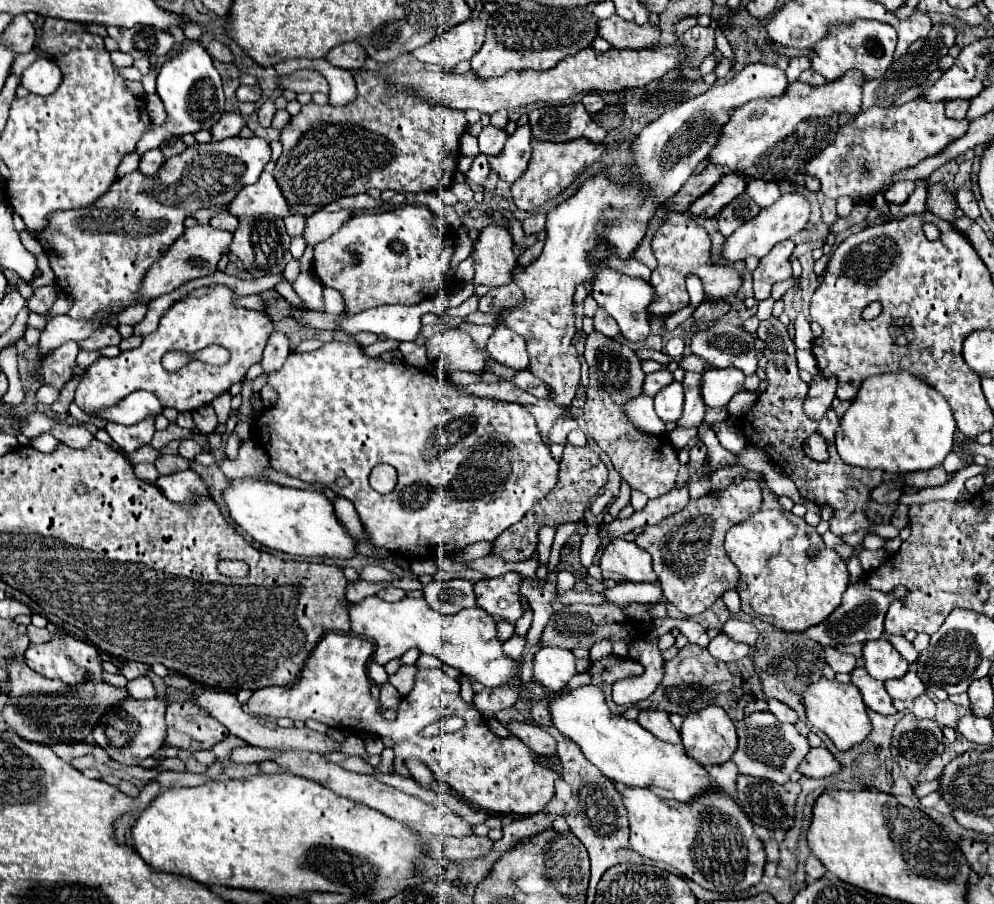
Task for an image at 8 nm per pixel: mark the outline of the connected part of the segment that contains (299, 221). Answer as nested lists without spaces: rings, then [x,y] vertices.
[[[292,214],[292,216],[284,218],[284,226],[286,226],[286,230],[288,230],[290,236],[298,236],[298,234],[302,234],[302,232],[304,232],[304,224],[306,224],[306,218],[304,218],[304,216],[296,216],[296,214]]]

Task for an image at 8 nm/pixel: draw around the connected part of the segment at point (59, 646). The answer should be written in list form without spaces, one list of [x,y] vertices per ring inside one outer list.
[[[54,624],[48,626],[50,634],[52,634],[52,640],[50,642],[42,642],[42,644],[30,644],[28,650],[26,650],[26,664],[46,676],[46,678],[56,678],[60,680],[62,684],[66,686],[78,686],[78,684],[100,684],[104,682],[102,674],[104,674],[104,668],[102,668],[102,658],[100,658],[100,652],[94,644],[90,642],[84,642],[84,640],[78,640],[74,636],[62,636]]]

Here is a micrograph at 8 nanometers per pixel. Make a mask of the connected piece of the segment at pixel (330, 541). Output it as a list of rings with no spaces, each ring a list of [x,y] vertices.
[[[256,478],[232,480],[222,490],[230,518],[248,532],[256,542],[294,556],[326,556],[350,558],[354,554],[354,540],[346,528],[336,520],[330,500],[320,492],[286,488],[274,482]]]

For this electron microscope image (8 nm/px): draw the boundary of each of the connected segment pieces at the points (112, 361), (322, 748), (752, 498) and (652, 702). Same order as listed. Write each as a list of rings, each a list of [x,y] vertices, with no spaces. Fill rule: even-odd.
[[[210,284],[208,294],[200,298],[188,296],[174,302],[162,314],[158,328],[144,336],[138,348],[122,352],[116,358],[102,356],[86,370],[76,388],[74,404],[78,404],[86,414],[96,414],[104,408],[116,406],[122,398],[136,390],[148,390],[168,408],[176,408],[178,412],[194,412],[200,406],[210,404],[216,396],[228,392],[234,384],[244,382],[248,368],[262,360],[266,340],[274,326],[266,314],[236,306],[236,298],[238,294],[230,286]],[[210,344],[224,346],[230,352],[230,360],[224,366],[208,366],[200,360],[192,360],[178,372],[166,372],[160,364],[166,352],[196,354]]]
[[[168,674],[166,676],[166,684],[180,688],[180,690],[190,690],[194,694],[194,702],[200,702],[202,708],[210,710],[210,714],[214,714],[214,718],[218,718],[218,722],[222,722],[230,734],[246,740],[252,746],[260,746],[260,748],[282,748],[282,750],[290,750],[290,748],[298,748],[298,750],[310,750],[310,752],[320,752],[320,754],[329,754],[332,752],[341,752],[348,756],[358,756],[365,759],[372,767],[377,767],[381,763],[381,756],[368,756],[366,753],[364,741],[357,735],[351,734],[348,740],[342,743],[330,742],[326,734],[314,732],[310,728],[280,728],[276,722],[272,720],[262,720],[260,716],[248,716],[240,702],[236,700],[236,696],[232,692],[222,692],[222,690],[212,690],[212,688],[202,688],[196,682],[190,682],[188,678],[180,676],[180,674]]]
[[[756,480],[732,484],[722,494],[706,494],[690,500],[684,510],[664,518],[660,524],[646,526],[636,536],[636,544],[652,554],[654,572],[662,586],[664,598],[686,616],[698,616],[710,608],[726,590],[736,588],[738,570],[724,550],[726,532],[750,518],[760,508],[762,492]]]
[[[686,644],[674,660],[666,662],[664,680],[656,688],[656,692],[648,700],[642,700],[634,706],[664,710],[670,714],[676,712],[676,714],[686,716],[686,714],[698,712],[710,704],[718,704],[728,712],[728,716],[732,720],[742,720],[746,704],[754,698],[764,698],[764,690],[762,690],[760,676],[754,672],[750,656],[740,658],[732,664],[724,664],[724,662],[718,662],[716,658],[712,658],[706,648],[696,646],[696,644]],[[682,664],[684,664],[684,674],[678,670]]]

